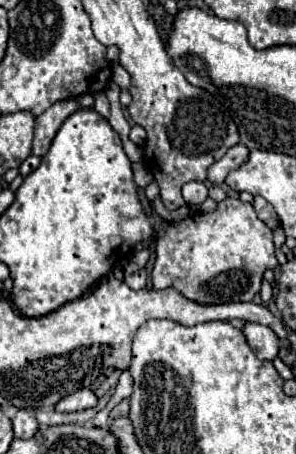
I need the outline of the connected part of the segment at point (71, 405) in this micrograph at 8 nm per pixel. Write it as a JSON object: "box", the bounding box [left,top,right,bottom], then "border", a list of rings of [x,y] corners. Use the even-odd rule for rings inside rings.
{"box":[55,390,97,412],"border":[[[79,390],[79,392],[75,392],[75,394],[71,394],[71,396],[65,396],[57,406],[55,406],[55,410],[59,410],[59,412],[83,412],[83,410],[87,410],[87,408],[95,408],[97,406],[97,396],[95,396],[95,392],[93,390]]]}

